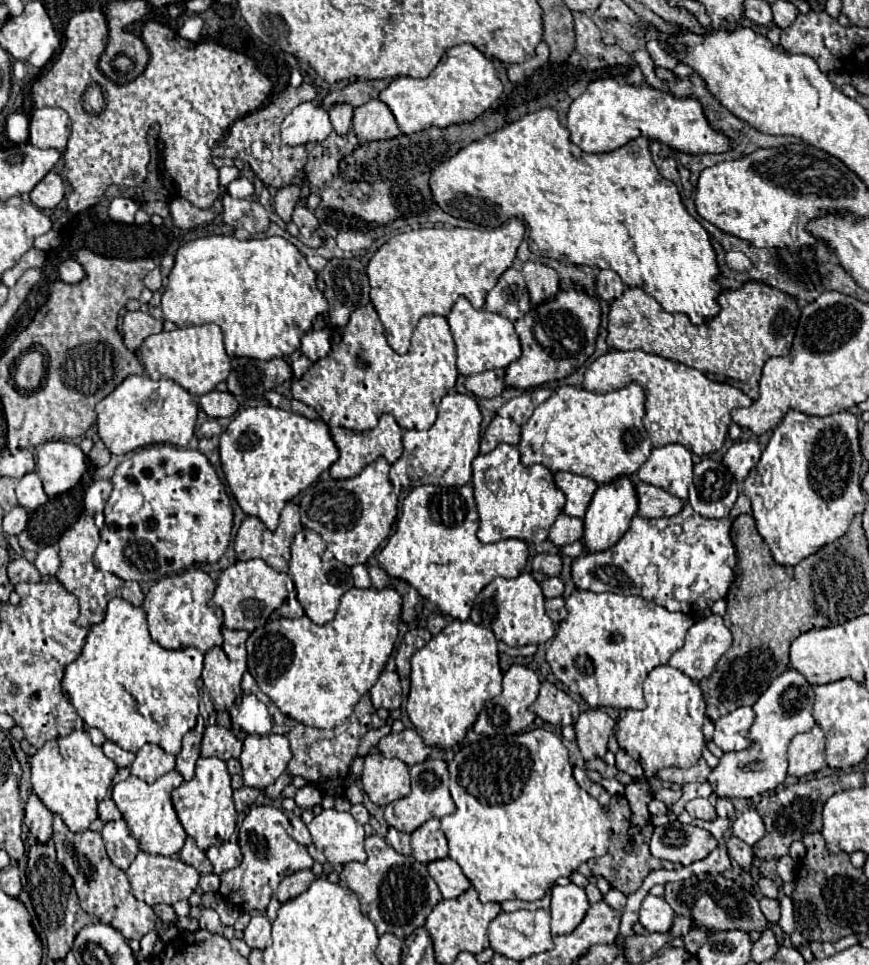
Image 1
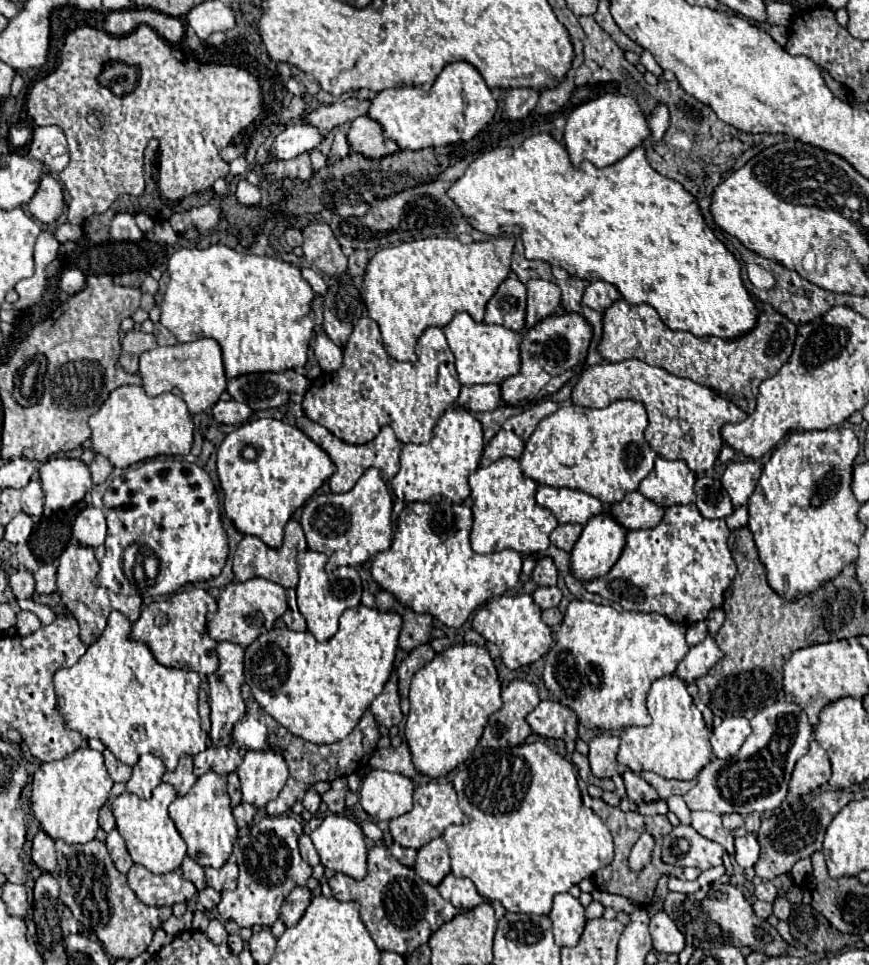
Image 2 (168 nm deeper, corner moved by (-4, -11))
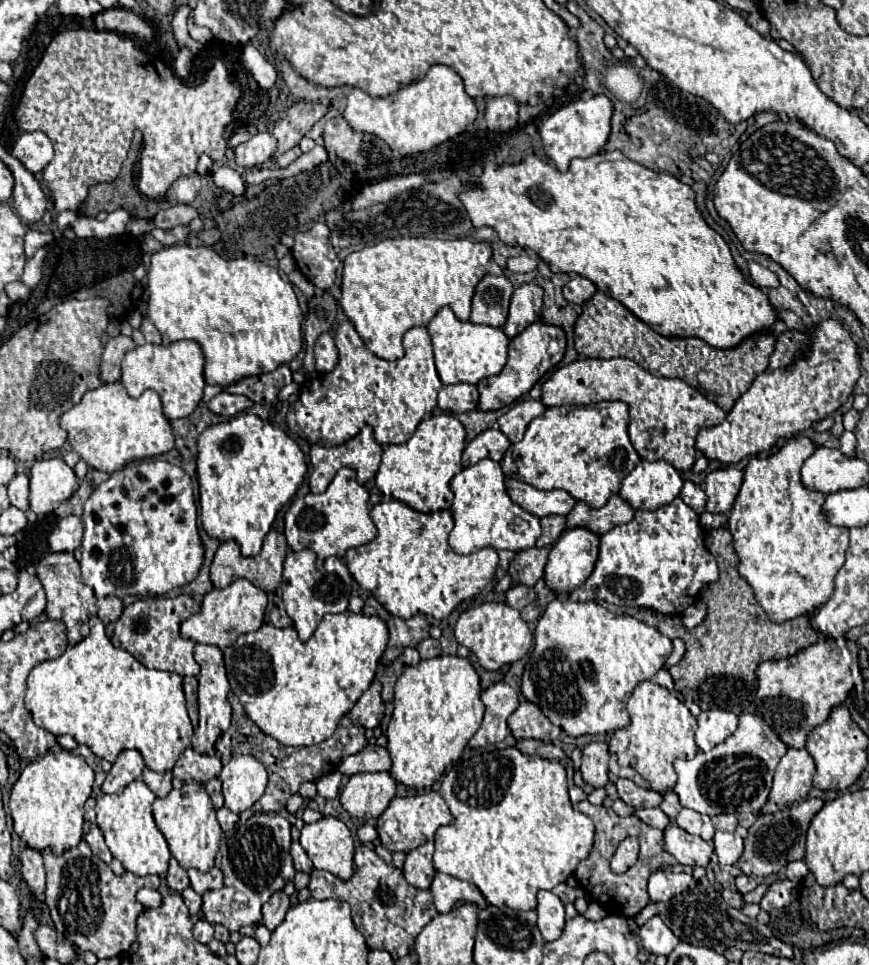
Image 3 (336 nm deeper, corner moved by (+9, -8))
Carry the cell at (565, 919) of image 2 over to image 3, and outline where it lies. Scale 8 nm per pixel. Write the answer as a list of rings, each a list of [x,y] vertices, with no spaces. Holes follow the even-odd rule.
[[[539,890],[537,894],[537,926],[547,942],[557,940],[565,928],[565,908],[563,902],[549,890]]]

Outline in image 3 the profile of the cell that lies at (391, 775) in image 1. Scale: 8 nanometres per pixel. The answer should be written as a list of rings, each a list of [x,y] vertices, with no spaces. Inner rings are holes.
[[[389,772],[353,774],[341,788],[341,806],[355,818],[377,818],[385,812],[397,792],[397,782]]]

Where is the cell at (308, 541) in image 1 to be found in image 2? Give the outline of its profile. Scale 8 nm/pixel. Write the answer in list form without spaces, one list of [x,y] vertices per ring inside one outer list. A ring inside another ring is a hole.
[[[302,551],[296,557],[298,561],[298,571],[300,571],[300,581],[296,585],[296,595],[298,595],[298,609],[304,615],[306,623],[308,623],[308,631],[318,639],[318,641],[328,641],[336,631],[338,631],[338,617],[350,609],[350,607],[358,607],[360,605],[360,597],[362,597],[362,583],[358,579],[358,593],[352,599],[338,599],[332,591],[330,591],[330,581],[328,575],[324,571],[324,565],[328,561],[328,557],[324,553],[318,551]]]

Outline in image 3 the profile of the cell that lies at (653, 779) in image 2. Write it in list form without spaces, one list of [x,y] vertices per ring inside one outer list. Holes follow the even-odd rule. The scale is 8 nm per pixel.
[[[619,768],[619,770],[615,770],[615,776],[619,776],[619,778],[629,778],[629,780],[633,780],[637,786],[649,788],[649,782],[647,782],[645,778],[641,778],[633,768]]]

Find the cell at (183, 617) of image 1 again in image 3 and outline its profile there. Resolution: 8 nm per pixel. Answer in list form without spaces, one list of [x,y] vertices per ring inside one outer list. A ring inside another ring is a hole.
[[[181,594],[175,598],[139,598],[129,604],[117,622],[107,626],[109,636],[117,636],[119,648],[133,654],[143,666],[155,670],[177,672],[181,676],[199,676],[199,664],[193,658],[195,642],[189,638],[181,638],[179,626],[195,612],[195,600],[189,594]]]

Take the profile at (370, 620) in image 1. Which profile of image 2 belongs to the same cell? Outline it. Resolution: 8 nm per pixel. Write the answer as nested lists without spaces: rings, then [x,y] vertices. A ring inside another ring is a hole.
[[[364,605],[346,609],[340,617],[338,633],[324,643],[316,641],[310,631],[298,633],[292,629],[272,629],[260,635],[250,647],[246,647],[246,683],[250,685],[258,705],[292,735],[316,745],[332,745],[348,737],[348,733],[356,727],[364,711],[370,707],[372,699],[382,693],[394,667],[400,629],[402,617],[398,613],[368,609]]]

